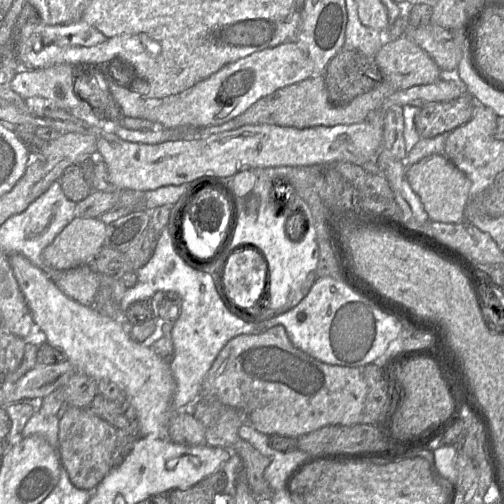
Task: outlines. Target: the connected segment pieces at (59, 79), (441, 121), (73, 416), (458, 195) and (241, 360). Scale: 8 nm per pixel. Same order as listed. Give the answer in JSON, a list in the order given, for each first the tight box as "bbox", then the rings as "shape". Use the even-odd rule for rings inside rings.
[{"bbox":[11,64,120,133],"shape":[[[58,64],[47,68],[28,70],[24,66],[18,66],[18,72],[11,81],[11,88],[18,93],[23,99],[39,96],[49,99],[56,103],[58,108],[66,110],[70,114],[86,121],[90,125],[103,128],[112,133],[113,124],[120,124],[118,120],[103,120],[98,118],[91,111],[89,105],[79,100],[74,92],[74,79],[76,77],[76,68],[78,64]]]},{"bbox":[415,93,477,138],"shape":[[[468,93],[450,101],[428,103],[415,116],[416,130],[421,138],[451,132],[471,120],[477,104]]]},{"bbox":[58,405,117,490],"shape":[[[64,405],[59,419],[58,454],[71,483],[80,490],[95,490],[113,468],[117,429],[89,411]]]},{"bbox":[405,154,471,223],"shape":[[[434,154],[423,158],[406,169],[405,178],[420,197],[430,221],[458,223],[465,220],[471,181],[446,156]]]},{"bbox":[201,325,367,438],"shape":[[[277,325],[260,334],[232,338],[204,377],[201,395],[216,396],[225,405],[240,411],[244,421],[261,433],[298,438],[326,425],[350,427],[360,423],[367,393],[362,368],[328,364],[311,357],[295,347],[285,328]]]}]

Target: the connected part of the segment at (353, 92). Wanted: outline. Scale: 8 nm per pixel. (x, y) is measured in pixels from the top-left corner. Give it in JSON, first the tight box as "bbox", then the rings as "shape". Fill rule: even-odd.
{"bbox":[324,49,383,107],"shape":[[[343,49],[330,60],[324,78],[329,101],[339,107],[377,89],[383,82],[374,57]]]}

